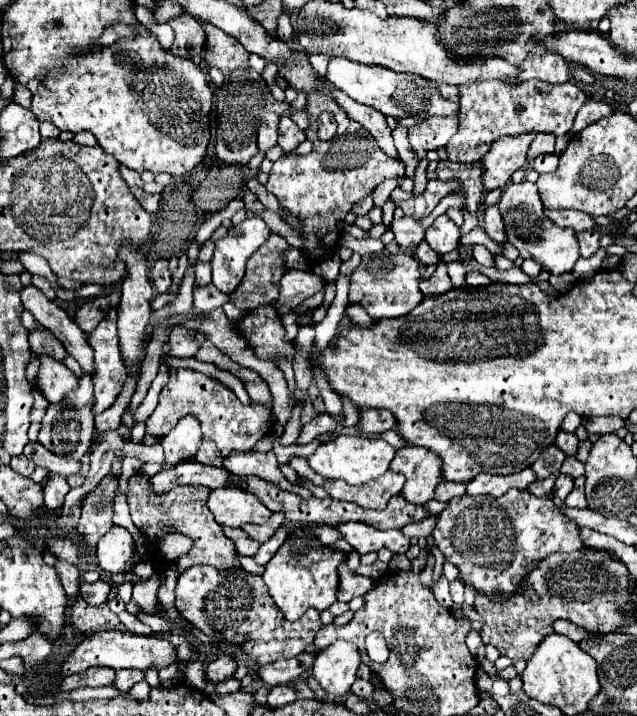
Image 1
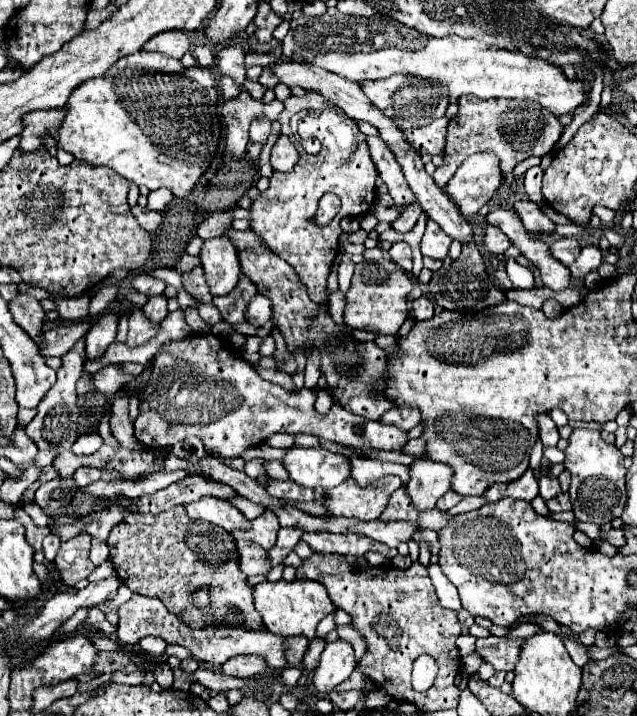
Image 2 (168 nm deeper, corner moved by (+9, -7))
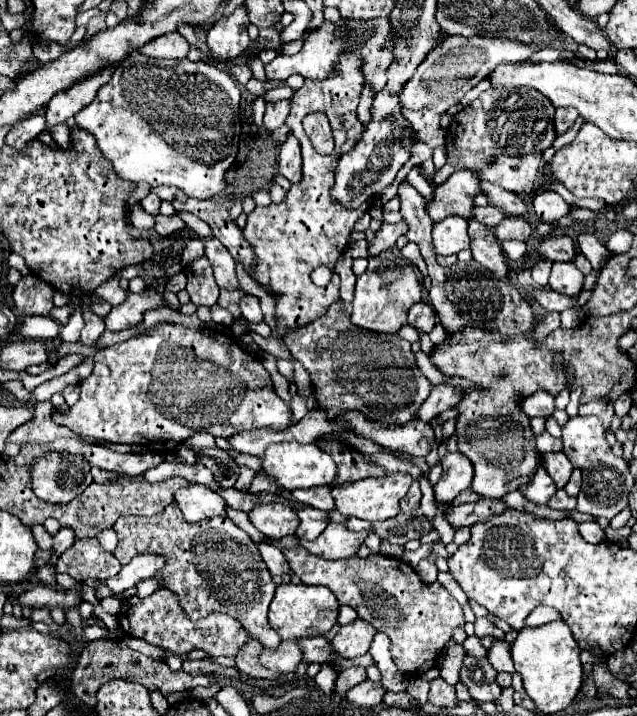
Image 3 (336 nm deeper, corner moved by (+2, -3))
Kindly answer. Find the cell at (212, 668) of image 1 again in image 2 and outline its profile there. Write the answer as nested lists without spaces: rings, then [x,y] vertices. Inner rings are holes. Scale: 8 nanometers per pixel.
[[[257,655],[233,657],[233,659],[229,659],[229,661],[225,661],[225,663],[221,665],[221,673],[223,673],[223,675],[243,677],[243,679],[263,675],[265,671],[267,671],[267,663],[265,663],[261,657],[257,657]]]

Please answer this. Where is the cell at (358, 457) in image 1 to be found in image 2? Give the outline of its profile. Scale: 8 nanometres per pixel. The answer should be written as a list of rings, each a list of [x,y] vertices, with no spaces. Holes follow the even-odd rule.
[[[323,447],[289,449],[283,459],[289,477],[303,487],[337,487],[351,477],[351,459]]]

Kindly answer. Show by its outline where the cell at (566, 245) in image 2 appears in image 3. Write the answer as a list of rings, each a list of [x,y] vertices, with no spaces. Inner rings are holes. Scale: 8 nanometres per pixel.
[[[554,235],[542,239],[536,247],[536,253],[548,261],[572,261],[576,255],[576,247],[568,235]]]

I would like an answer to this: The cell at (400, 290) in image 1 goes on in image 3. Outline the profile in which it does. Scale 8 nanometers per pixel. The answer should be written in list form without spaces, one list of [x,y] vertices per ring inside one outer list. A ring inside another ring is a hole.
[[[368,259],[368,269],[356,281],[356,293],[352,301],[350,321],[356,327],[376,333],[398,333],[406,325],[408,309],[422,299],[422,285],[408,261],[402,259]]]

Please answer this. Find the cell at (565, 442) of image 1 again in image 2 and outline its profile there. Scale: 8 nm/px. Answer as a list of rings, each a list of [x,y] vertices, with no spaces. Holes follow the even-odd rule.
[[[541,415],[539,419],[539,437],[541,437],[541,443],[543,447],[555,447],[557,441],[559,441],[559,429],[557,425],[551,421],[549,415]]]

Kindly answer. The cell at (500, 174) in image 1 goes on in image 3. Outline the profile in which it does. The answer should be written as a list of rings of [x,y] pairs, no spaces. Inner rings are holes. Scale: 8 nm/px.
[[[456,171],[448,183],[436,185],[434,195],[426,201],[426,211],[432,223],[442,221],[446,215],[462,215],[468,219],[468,211],[474,207],[474,195],[480,193],[480,179],[472,171]]]

